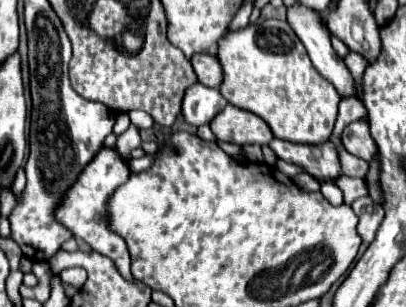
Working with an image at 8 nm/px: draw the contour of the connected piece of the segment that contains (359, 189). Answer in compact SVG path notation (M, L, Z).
M342 175L342 177L338 177L334 183L344 191L344 201L346 201L346 205L350 205L350 203L352 203L354 199L358 199L360 195L366 195L366 193L368 193L364 179L352 179L352 177Z

